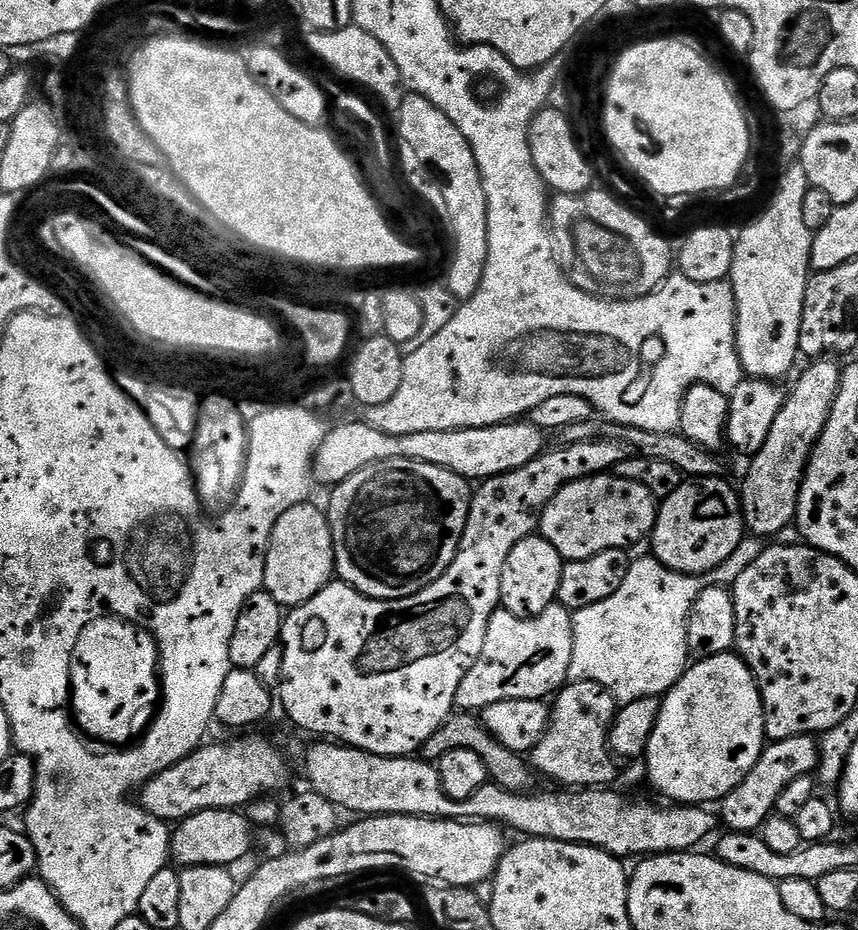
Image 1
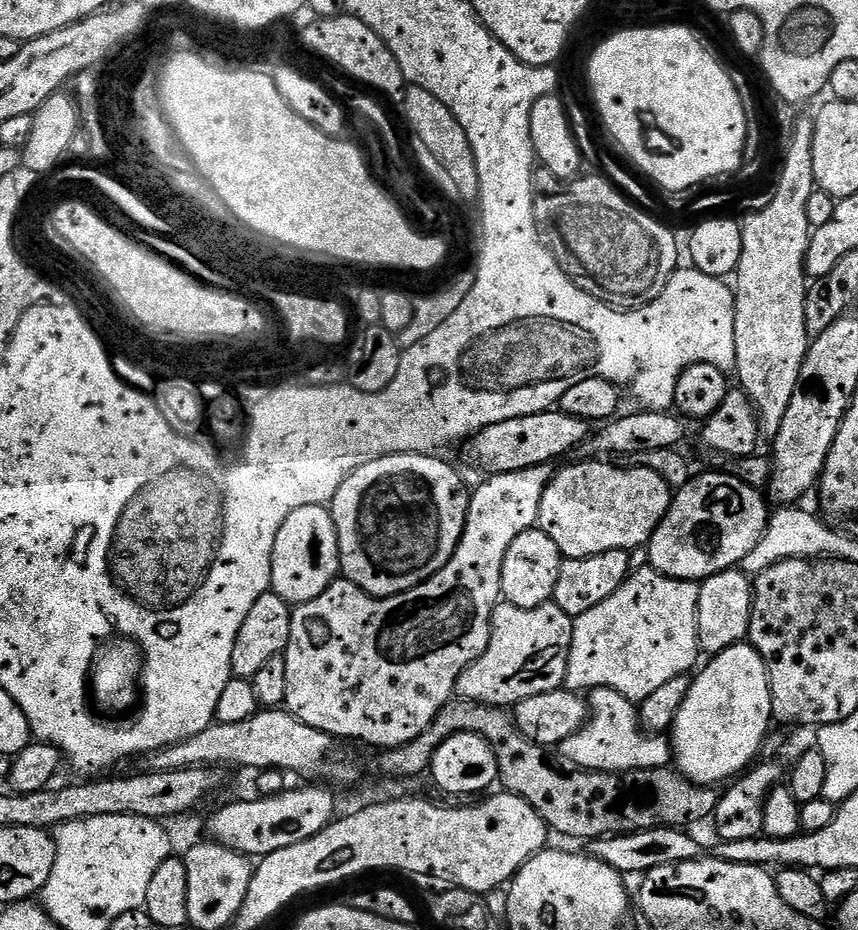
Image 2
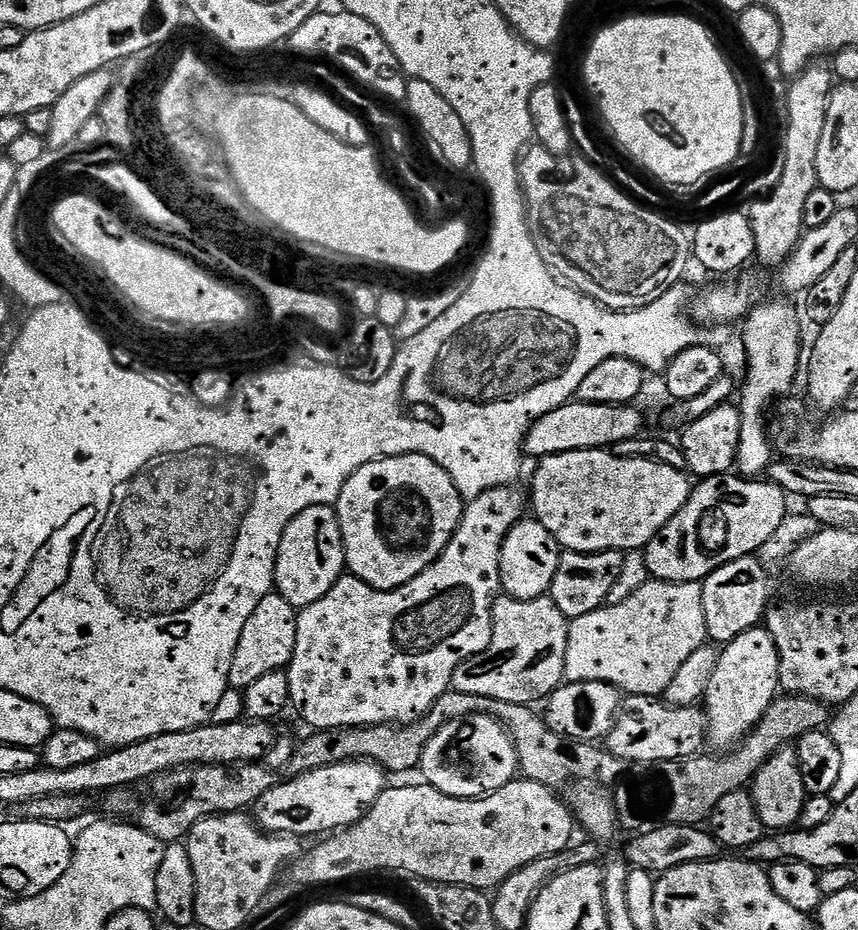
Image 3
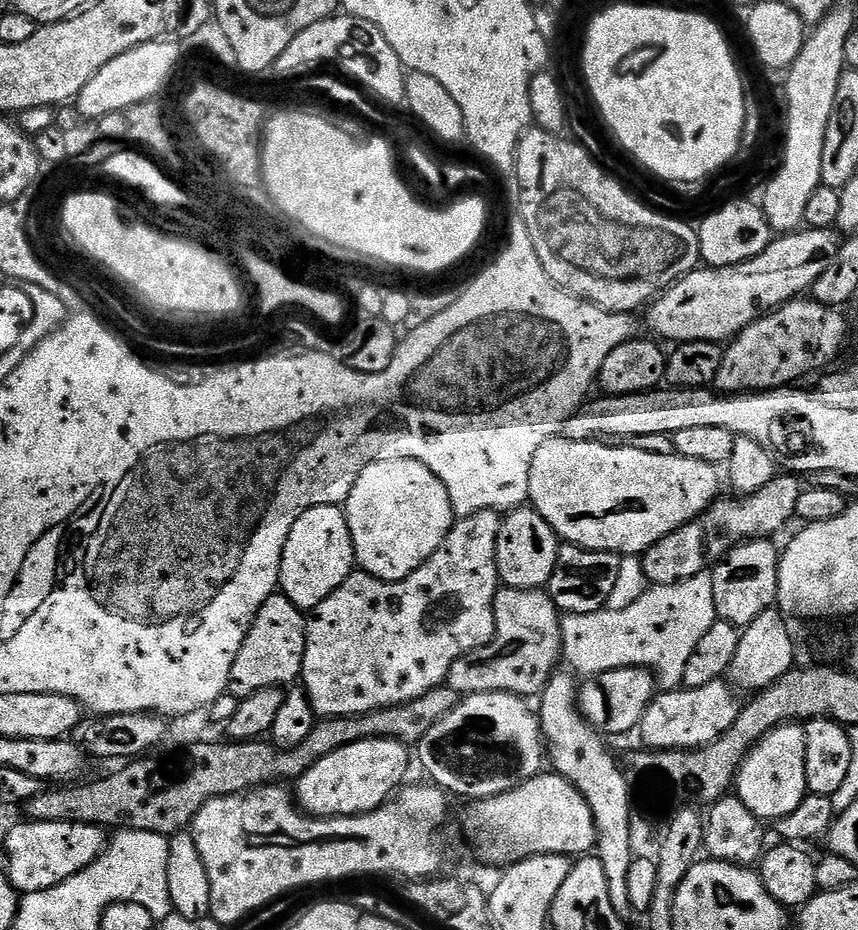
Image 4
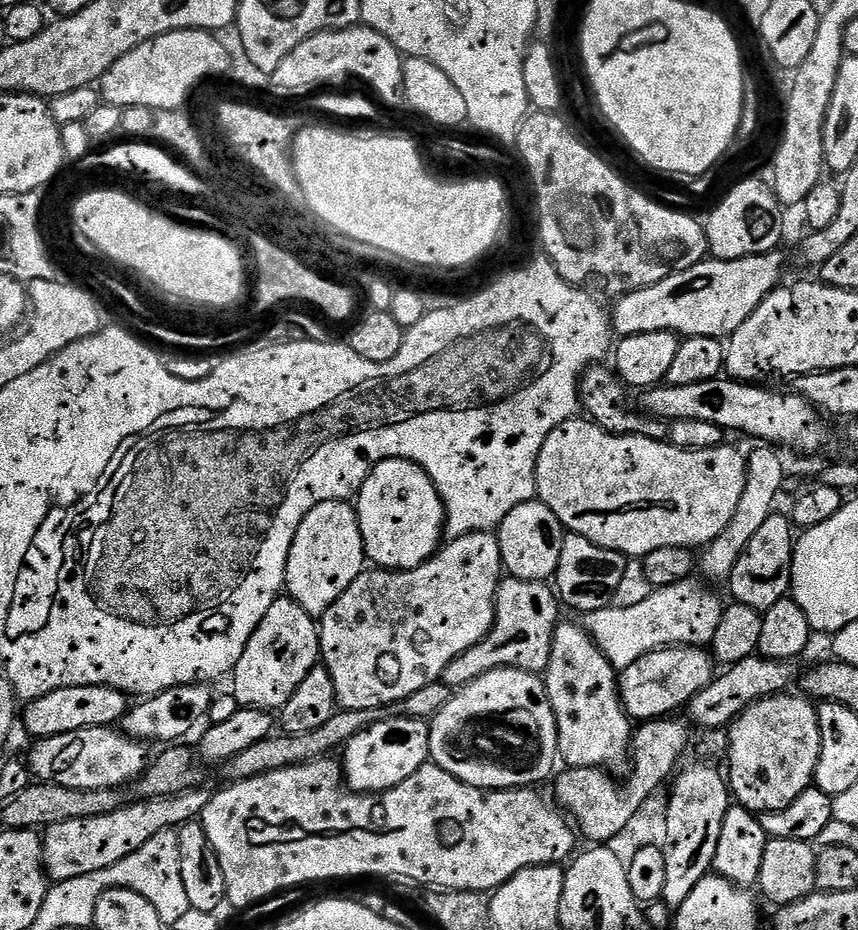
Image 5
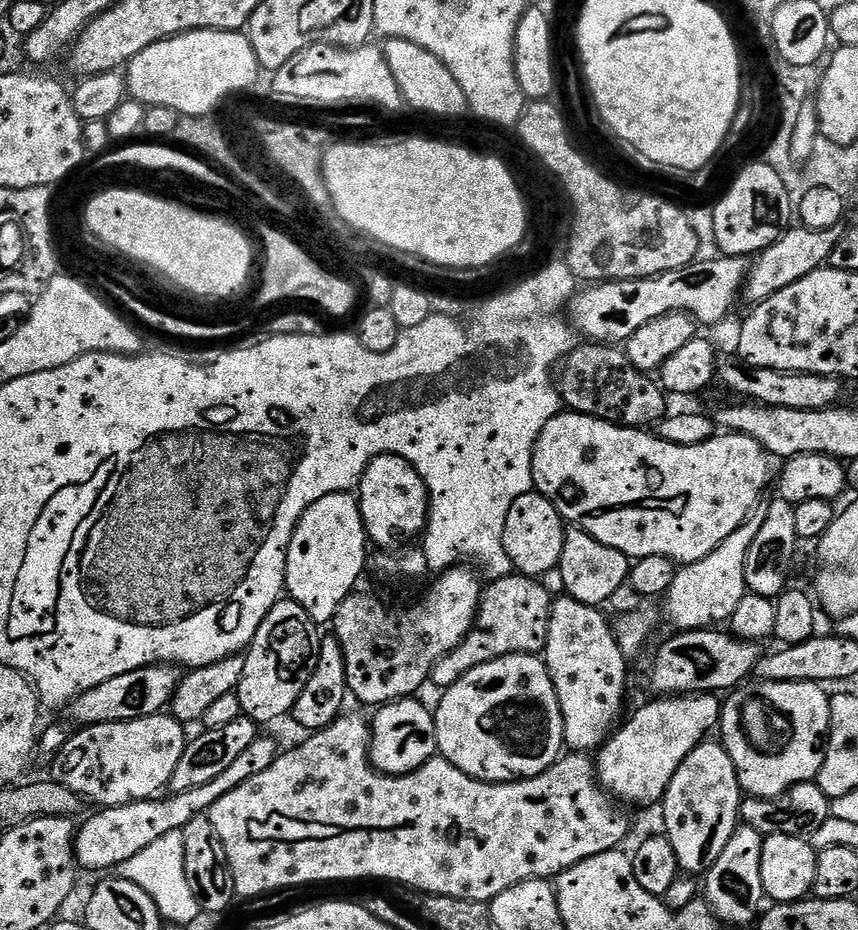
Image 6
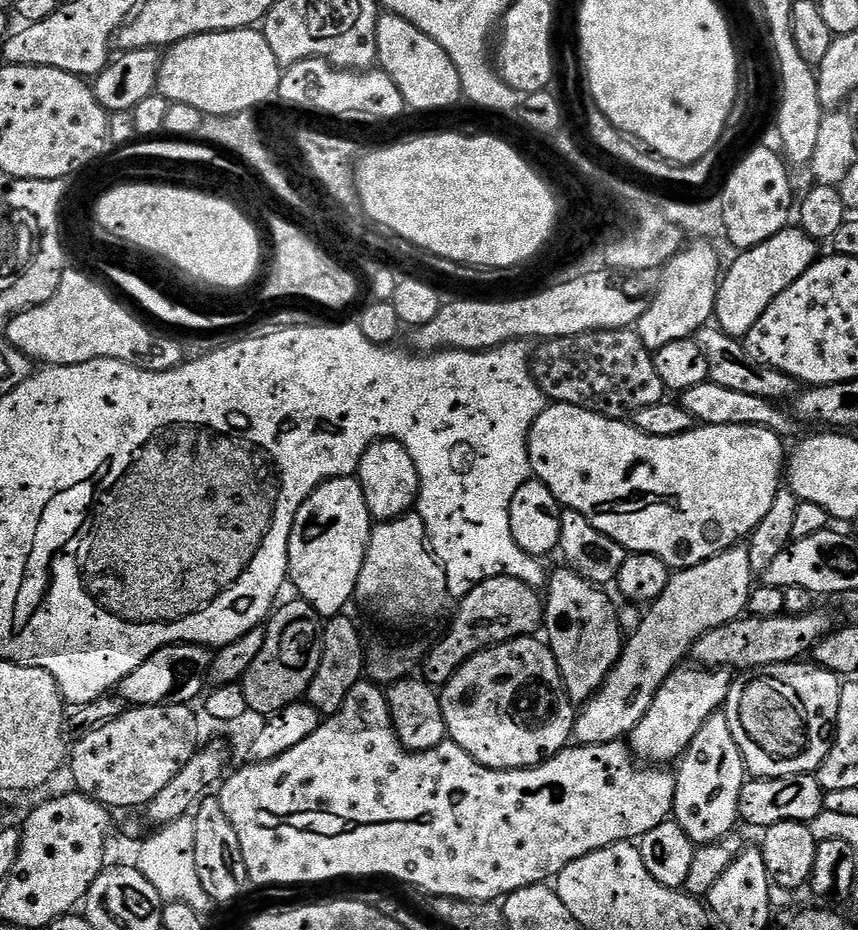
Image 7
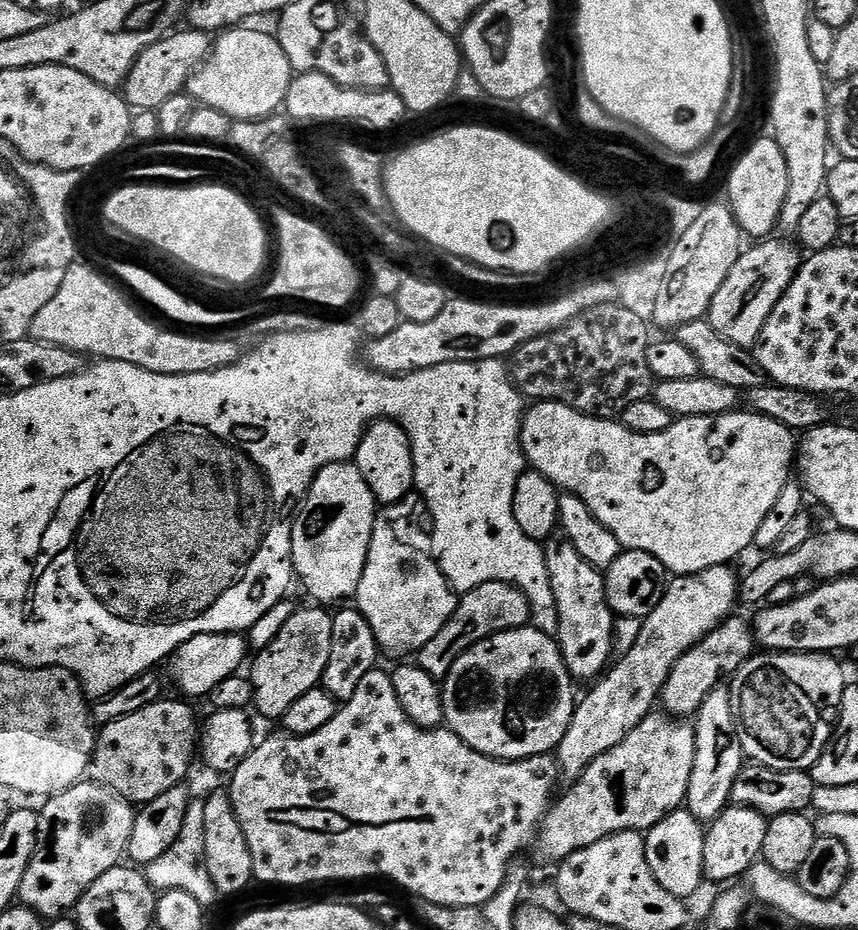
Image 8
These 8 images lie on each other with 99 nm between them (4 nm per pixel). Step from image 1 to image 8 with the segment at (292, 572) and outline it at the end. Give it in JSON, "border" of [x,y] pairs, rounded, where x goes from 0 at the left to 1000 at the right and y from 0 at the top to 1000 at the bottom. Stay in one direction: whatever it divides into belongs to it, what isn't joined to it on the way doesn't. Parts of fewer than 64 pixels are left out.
{"border":[[[414,498],[386,499],[368,511],[340,560],[340,614],[368,644],[365,646],[383,652],[414,642],[417,626],[422,626],[439,549],[438,532]]]}

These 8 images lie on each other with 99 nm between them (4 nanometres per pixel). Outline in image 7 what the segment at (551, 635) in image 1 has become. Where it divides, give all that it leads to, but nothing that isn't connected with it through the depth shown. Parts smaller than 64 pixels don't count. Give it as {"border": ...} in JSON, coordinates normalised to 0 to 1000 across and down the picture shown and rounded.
{"border":[[[571,622],[548,639],[535,642],[531,654],[531,663],[527,667],[527,672],[522,675],[522,681],[505,695],[499,701],[499,706],[493,706],[494,724],[492,730],[495,735],[505,738],[516,738],[522,734],[522,730],[540,716],[549,705],[555,705],[566,697],[575,697],[577,692],[587,692],[591,688],[601,688],[605,684],[625,684],[631,678],[634,670],[634,645],[626,633],[613,630],[613,626],[604,626],[604,622]]]}

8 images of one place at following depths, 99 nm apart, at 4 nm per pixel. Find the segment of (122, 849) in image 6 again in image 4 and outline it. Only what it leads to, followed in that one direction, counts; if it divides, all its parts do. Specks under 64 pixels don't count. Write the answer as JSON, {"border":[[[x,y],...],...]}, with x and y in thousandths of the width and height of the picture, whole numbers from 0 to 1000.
{"border":[[[27,884],[9,895],[3,915],[9,923],[9,943],[24,961],[52,959],[105,932],[121,917],[124,895],[115,886],[82,884]]]}

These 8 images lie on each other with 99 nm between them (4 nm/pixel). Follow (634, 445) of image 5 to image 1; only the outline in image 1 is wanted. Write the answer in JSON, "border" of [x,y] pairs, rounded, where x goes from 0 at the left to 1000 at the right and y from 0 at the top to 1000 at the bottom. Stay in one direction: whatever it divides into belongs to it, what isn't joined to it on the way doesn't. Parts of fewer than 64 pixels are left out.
{"border":[[[716,510],[684,512],[650,527],[650,531],[634,543],[627,572],[659,603],[677,602],[712,589],[735,590],[735,585],[759,573],[766,549],[767,539],[753,523]]]}

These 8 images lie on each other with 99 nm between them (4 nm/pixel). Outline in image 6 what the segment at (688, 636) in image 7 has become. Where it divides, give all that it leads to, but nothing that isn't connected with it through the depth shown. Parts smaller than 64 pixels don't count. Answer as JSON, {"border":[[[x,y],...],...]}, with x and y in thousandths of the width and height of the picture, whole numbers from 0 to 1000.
{"border":[[[868,561],[846,583],[841,583],[823,600],[808,606],[798,606],[789,614],[773,646],[774,658],[788,677],[830,675],[852,668],[855,652],[869,639],[867,631],[867,605],[874,591],[874,583],[886,569],[885,562]]]}

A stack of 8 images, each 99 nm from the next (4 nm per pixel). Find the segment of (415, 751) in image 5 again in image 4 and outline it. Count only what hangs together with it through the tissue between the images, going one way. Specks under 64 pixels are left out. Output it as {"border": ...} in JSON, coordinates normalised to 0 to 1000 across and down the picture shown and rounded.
{"border":[[[452,791],[399,802],[399,806],[389,806],[389,811],[380,811],[380,815],[366,819],[366,824],[361,824],[361,828],[357,828],[357,832],[344,840],[344,859],[358,876],[369,880],[421,877],[424,873],[437,873],[452,863],[458,853],[472,842],[476,809],[477,801]]]}

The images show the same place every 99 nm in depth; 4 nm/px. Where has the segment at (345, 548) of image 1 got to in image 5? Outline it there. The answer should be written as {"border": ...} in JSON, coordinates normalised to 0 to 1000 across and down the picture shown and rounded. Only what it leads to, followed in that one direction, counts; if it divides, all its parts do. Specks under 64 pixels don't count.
{"border":[[[445,495],[434,502],[434,508],[420,525],[413,538],[415,556],[422,570],[424,580],[424,596],[430,603],[434,602],[439,612],[476,615],[486,611],[508,597],[519,580],[517,571],[517,541],[506,523],[506,518],[480,495]]]}

